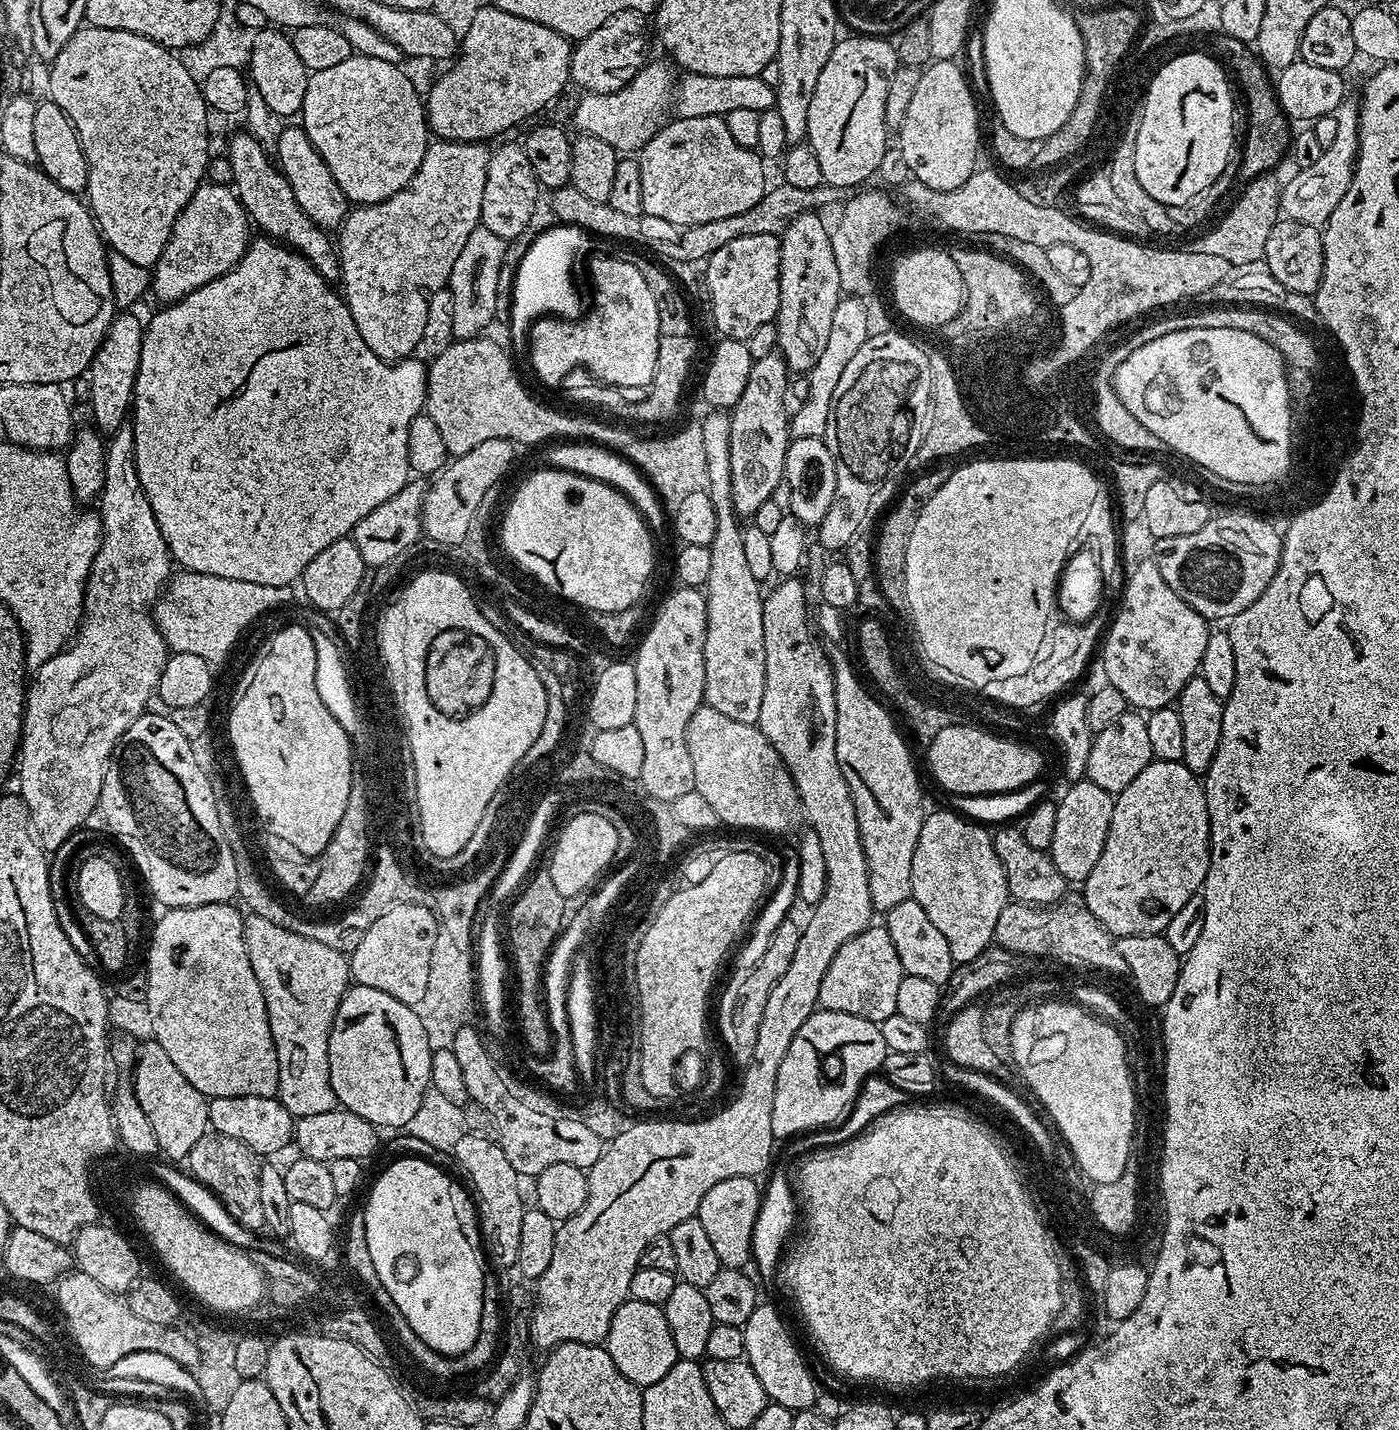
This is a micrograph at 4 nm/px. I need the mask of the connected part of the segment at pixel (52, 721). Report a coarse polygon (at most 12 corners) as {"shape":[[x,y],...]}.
{"shape":[[134,434],[106,444],[67,648],[26,688],[18,795],[54,850],[97,811],[170,655],[174,572]]}

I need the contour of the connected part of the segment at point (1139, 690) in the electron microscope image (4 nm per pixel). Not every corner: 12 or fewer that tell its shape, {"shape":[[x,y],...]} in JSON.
{"shape":[[1155,559],[1124,582],[1103,679],[1133,709],[1175,705],[1210,624]]}

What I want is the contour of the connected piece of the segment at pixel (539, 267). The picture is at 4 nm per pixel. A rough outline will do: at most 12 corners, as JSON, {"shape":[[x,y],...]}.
{"shape":[[548,228],[512,284],[512,340],[541,318],[586,311],[581,228]]}

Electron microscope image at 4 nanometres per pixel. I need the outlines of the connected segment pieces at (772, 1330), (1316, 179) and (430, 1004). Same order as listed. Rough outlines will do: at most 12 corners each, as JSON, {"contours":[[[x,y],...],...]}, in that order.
{"contours":[[[757,1303],[744,1355],[769,1401],[811,1409],[818,1386],[779,1310]],[[1345,99],[1334,142],[1281,190],[1281,213],[1327,224],[1350,190],[1360,110]],[[437,923],[429,981],[415,1004],[433,1051],[475,1011],[473,949]]]}

